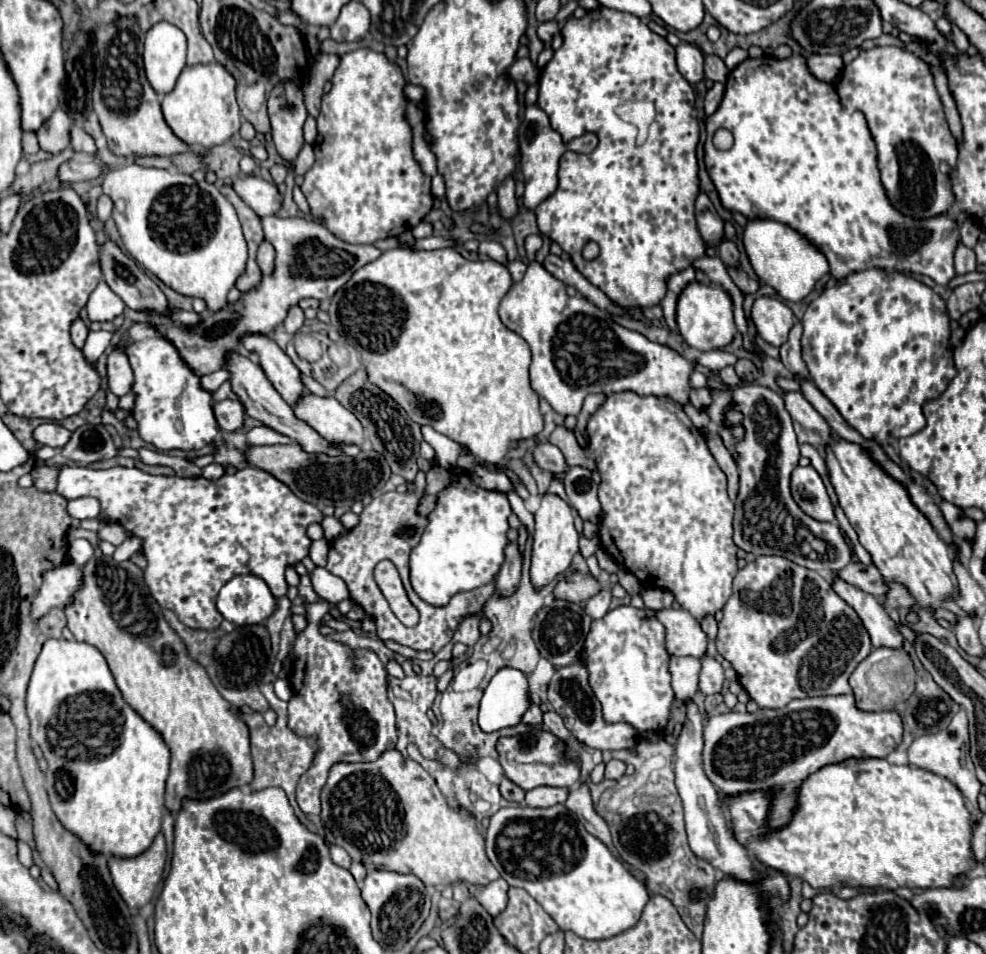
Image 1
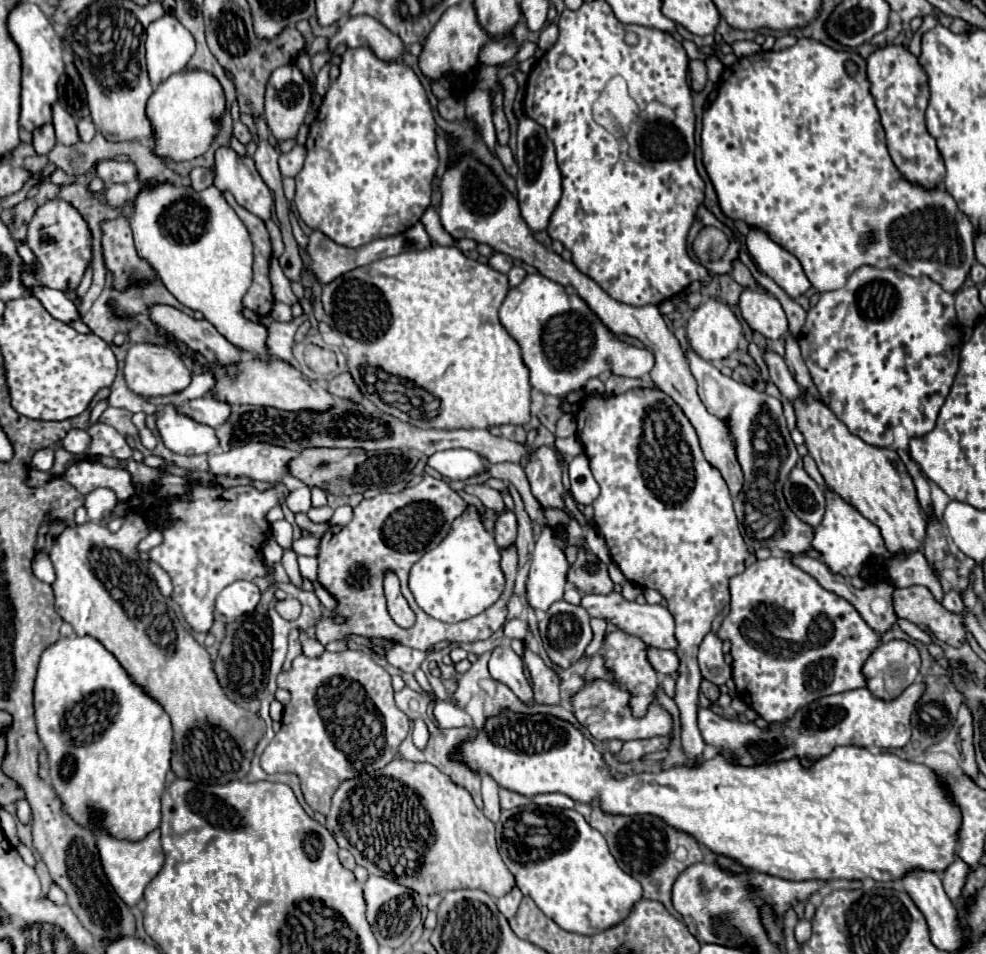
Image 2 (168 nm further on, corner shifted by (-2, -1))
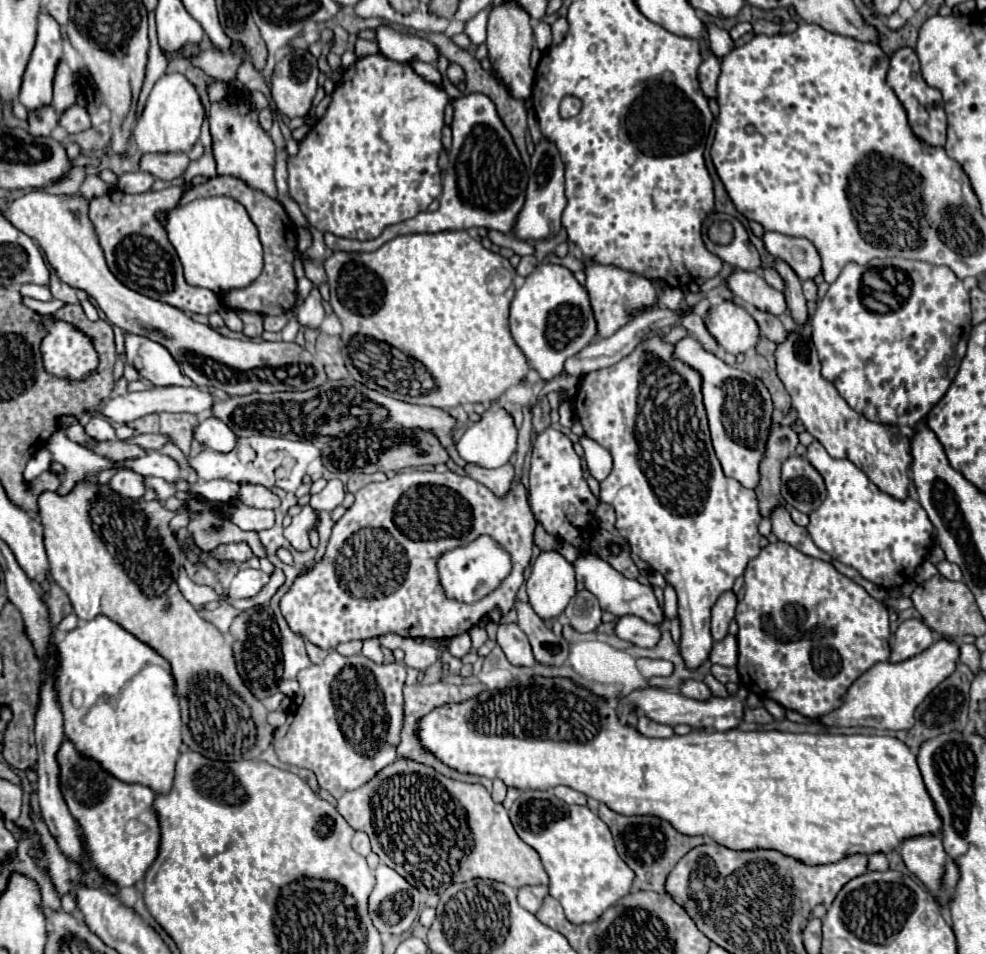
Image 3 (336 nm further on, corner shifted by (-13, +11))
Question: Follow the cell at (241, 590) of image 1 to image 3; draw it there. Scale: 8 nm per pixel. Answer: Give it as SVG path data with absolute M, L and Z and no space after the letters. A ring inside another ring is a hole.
M240 570L232 584L230 584L230 596L232 598L252 598L256 596L264 586L268 584L268 574L262 570Z

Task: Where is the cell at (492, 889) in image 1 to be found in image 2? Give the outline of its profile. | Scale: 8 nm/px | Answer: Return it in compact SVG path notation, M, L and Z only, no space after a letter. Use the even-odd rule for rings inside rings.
M513 888L509 894L497 898L497 908L499 908L499 912L501 912L505 918L511 918L511 916L517 912L517 908L519 908L521 898L523 898L523 894L521 894L517 888Z

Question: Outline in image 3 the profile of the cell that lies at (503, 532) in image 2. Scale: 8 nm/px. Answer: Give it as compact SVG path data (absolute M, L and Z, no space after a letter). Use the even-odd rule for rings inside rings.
M466 464L464 470L470 478L486 484L498 496L506 494L514 482L514 468L510 464L504 464L500 468L480 468L476 464Z

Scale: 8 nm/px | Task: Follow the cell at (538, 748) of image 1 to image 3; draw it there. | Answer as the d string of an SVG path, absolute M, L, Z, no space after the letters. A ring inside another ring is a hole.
M514 678L502 690L484 690L478 696L458 702L458 704L444 704L430 710L426 716L418 720L418 740L422 748L436 756L442 764L462 772L462 774L476 774L484 778L500 778L506 786L516 790L550 790L556 786L574 788L586 796L592 796L598 802L604 802L610 810L622 816L654 816L660 820L670 822L680 834L686 836L710 836L716 844L726 846L730 850L754 850L754 848L778 848L786 852L786 856L794 856L804 864L830 864L838 862L844 856L862 852L892 852L900 846L904 838L920 836L920 834L940 834L942 822L938 820L938 812L934 802L930 800L926 786L922 784L922 776L918 772L916 756L902 744L898 738L892 736L846 736L846 734L794 734L794 732L778 732L778 730L728 730L728 732L702 732L692 730L684 736L674 734L672 738L648 738L642 736L634 726L620 724L616 716L616 708L602 696L590 692L574 684L570 678Z

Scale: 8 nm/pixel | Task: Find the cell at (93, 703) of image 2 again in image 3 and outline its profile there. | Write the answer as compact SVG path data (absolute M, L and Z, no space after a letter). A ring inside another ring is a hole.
M104 614L94 620L80 622L72 632L60 638L56 650L58 666L54 670L54 680L58 688L58 702L64 712L64 734L70 736L70 740L74 740L86 756L94 756L102 768L106 768L112 776L118 776L118 780L146 784L154 792L170 792L174 766L182 746L182 720L168 660ZM72 692L82 694L80 706L72 702Z

